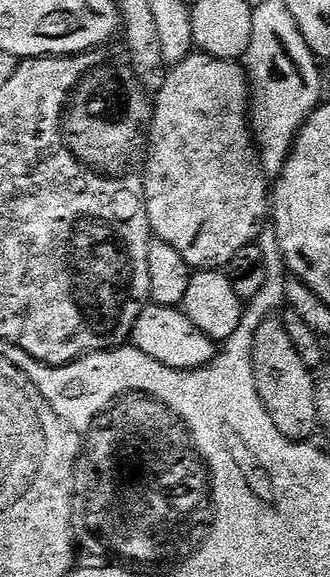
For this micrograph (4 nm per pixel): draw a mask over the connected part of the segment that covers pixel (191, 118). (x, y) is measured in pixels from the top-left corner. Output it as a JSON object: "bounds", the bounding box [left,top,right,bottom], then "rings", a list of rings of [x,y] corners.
{"bounds":[142,54,270,270],"rings":[[[189,54],[181,64],[175,65],[167,73],[160,92],[154,96],[152,126],[146,145],[148,161],[144,164],[144,172],[142,171],[148,226],[155,239],[166,242],[166,246],[174,246],[174,250],[178,250],[178,254],[186,258],[186,262],[193,270],[223,269],[230,262],[230,258],[234,258],[234,254],[242,250],[242,246],[250,246],[259,241],[260,231],[270,220],[270,180],[264,174],[264,167],[260,165],[258,145],[250,127],[250,81],[247,71],[238,65],[236,60],[219,60],[217,56]]]}

